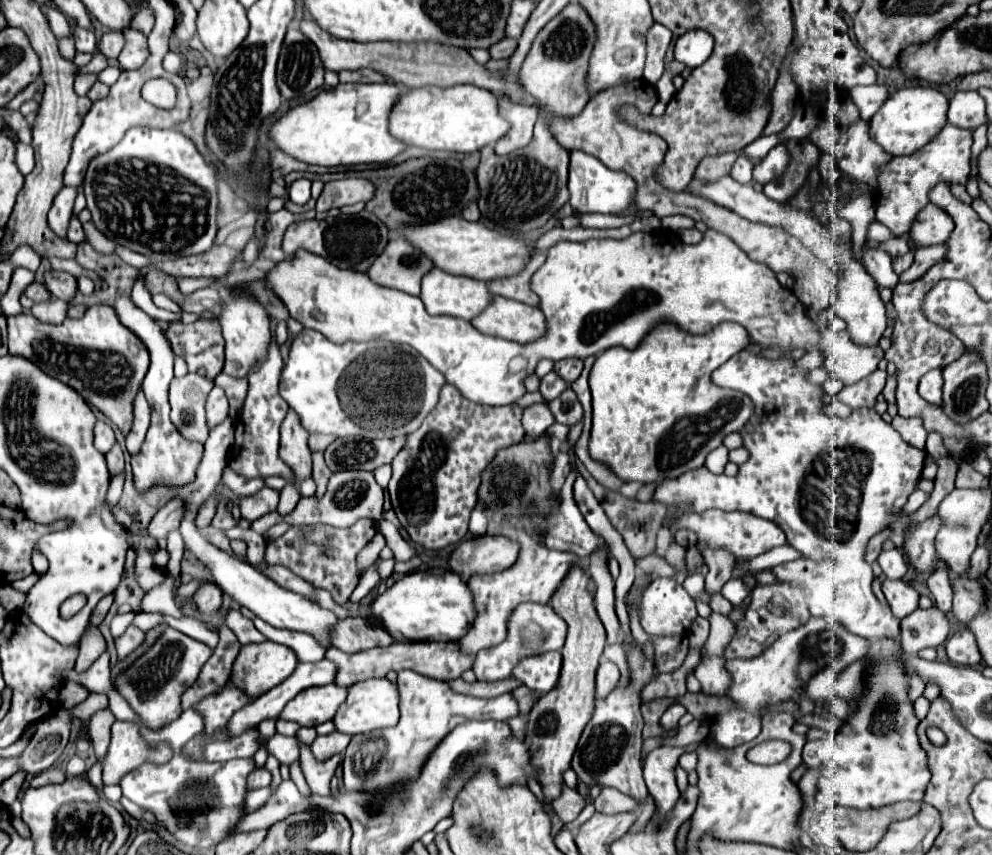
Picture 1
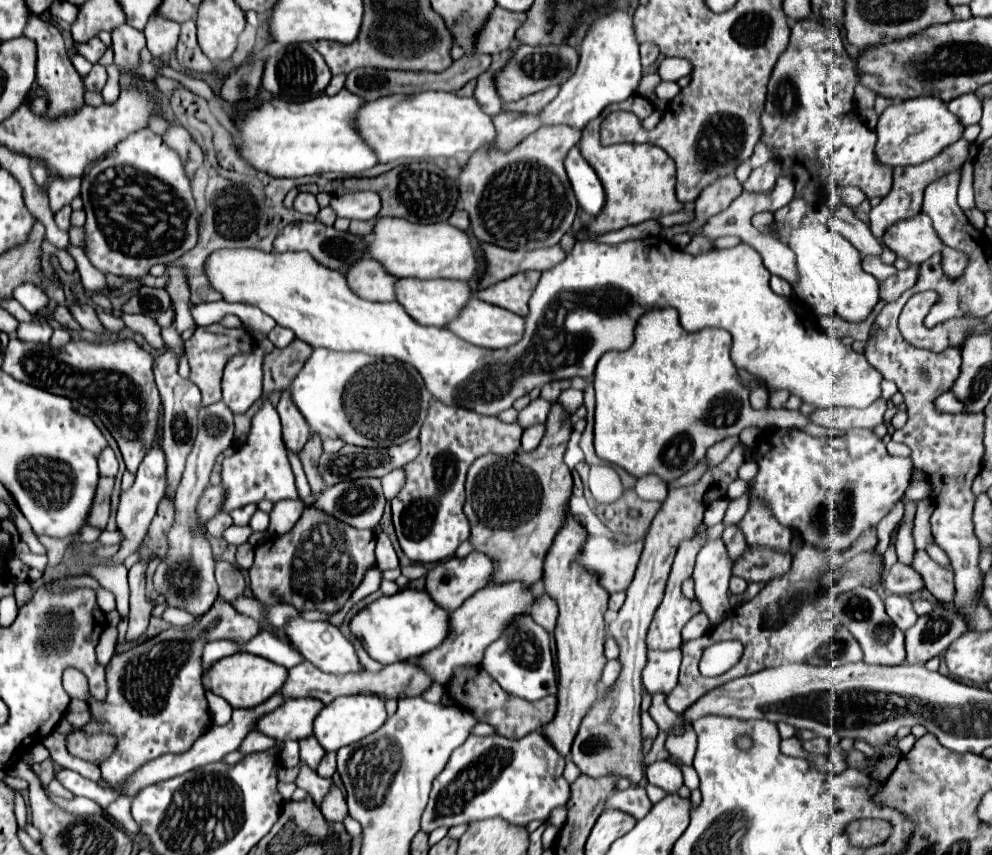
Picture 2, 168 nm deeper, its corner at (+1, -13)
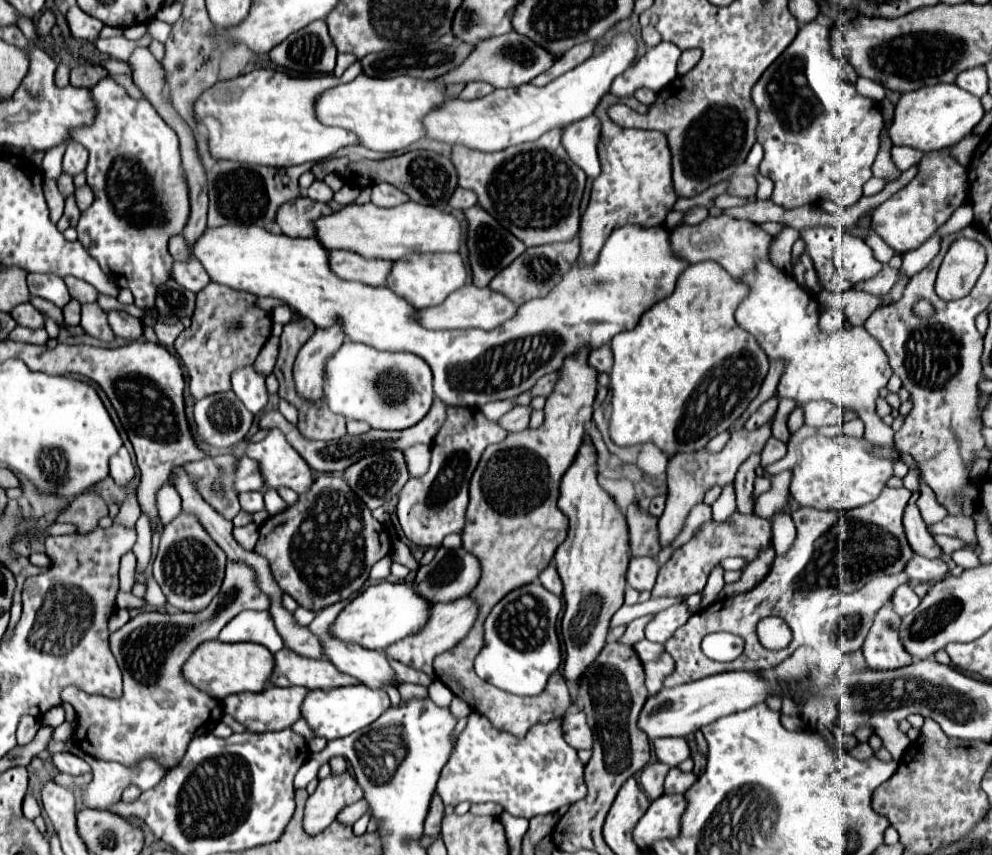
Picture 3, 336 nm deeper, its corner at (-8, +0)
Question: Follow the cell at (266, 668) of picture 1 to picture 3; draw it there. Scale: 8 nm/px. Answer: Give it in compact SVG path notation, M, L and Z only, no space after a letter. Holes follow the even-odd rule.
M217 639L197 645L193 655L189 655L187 663L183 665L185 681L213 695L217 701L223 701L231 693L263 691L271 677L271 671L273 655L267 647L257 643L221 643Z

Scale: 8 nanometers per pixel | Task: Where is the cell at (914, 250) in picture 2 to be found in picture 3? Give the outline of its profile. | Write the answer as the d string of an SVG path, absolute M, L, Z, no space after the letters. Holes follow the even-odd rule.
M945 151L927 153L919 163L919 173L915 175L915 179L907 187L897 191L893 197L889 197L885 203L873 209L871 231L881 235L881 239L885 239L885 243L897 253L907 253L911 249L917 249L955 211L949 195L967 195L965 167L961 167Z

